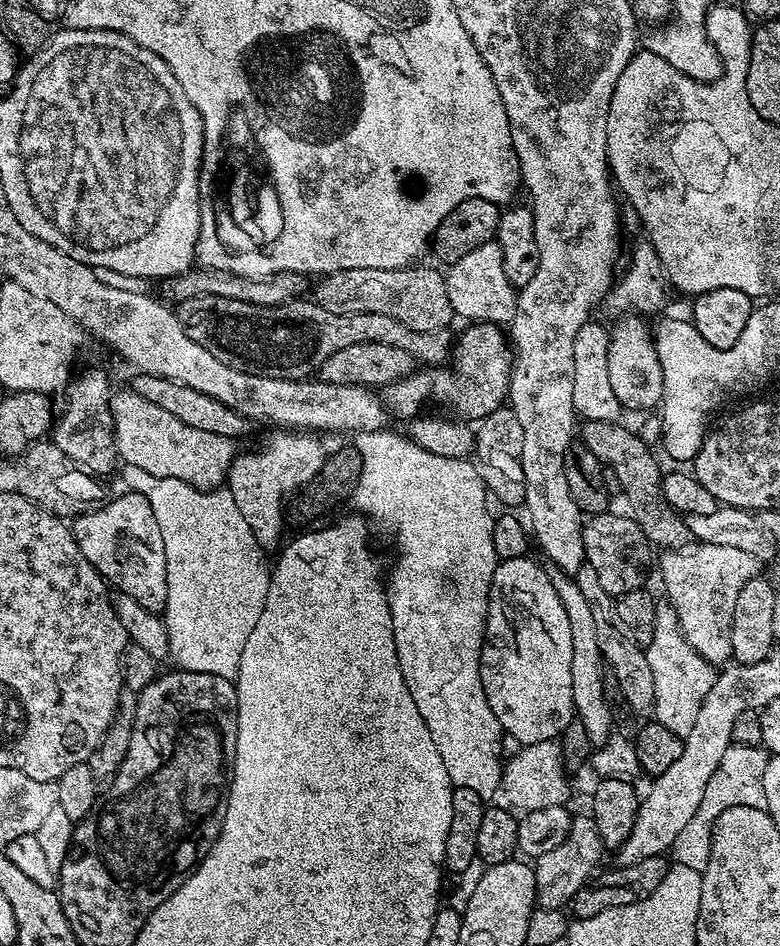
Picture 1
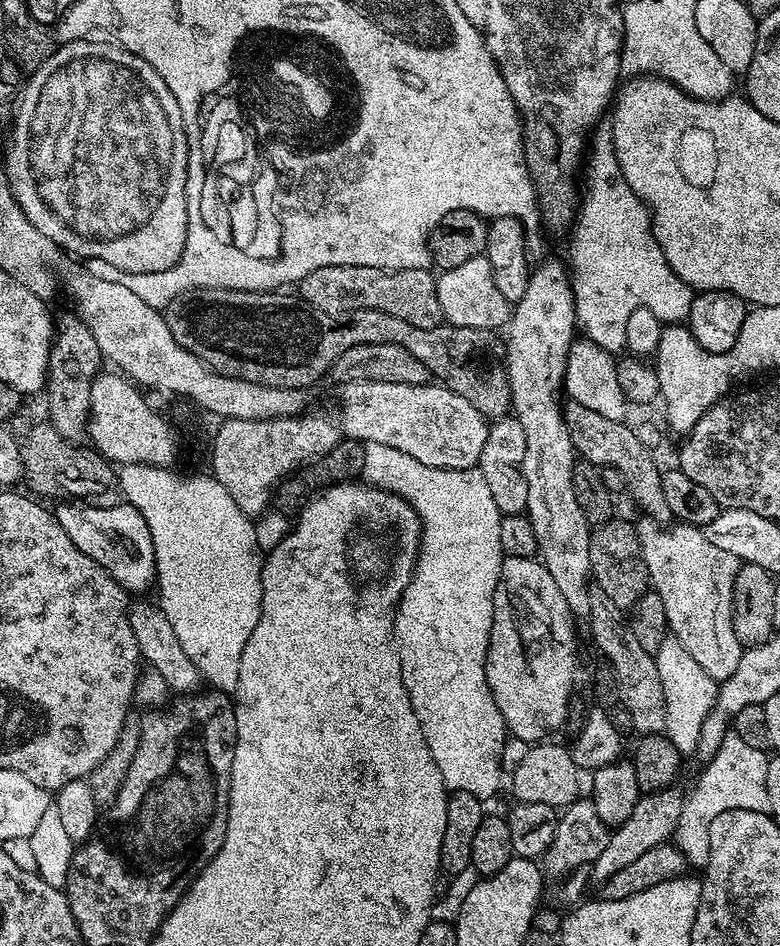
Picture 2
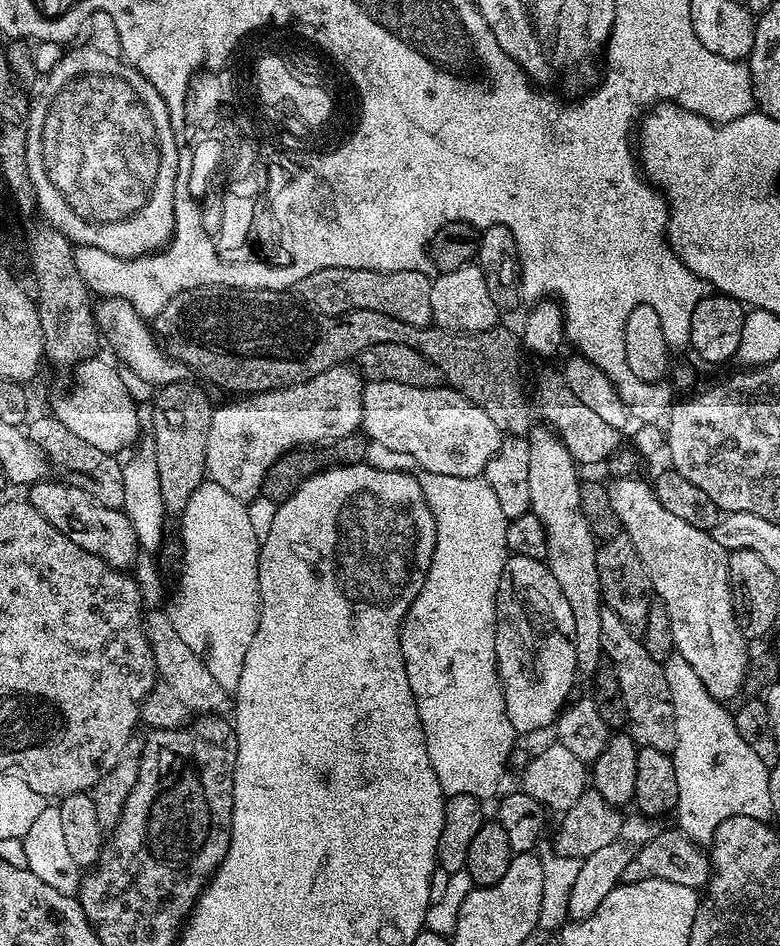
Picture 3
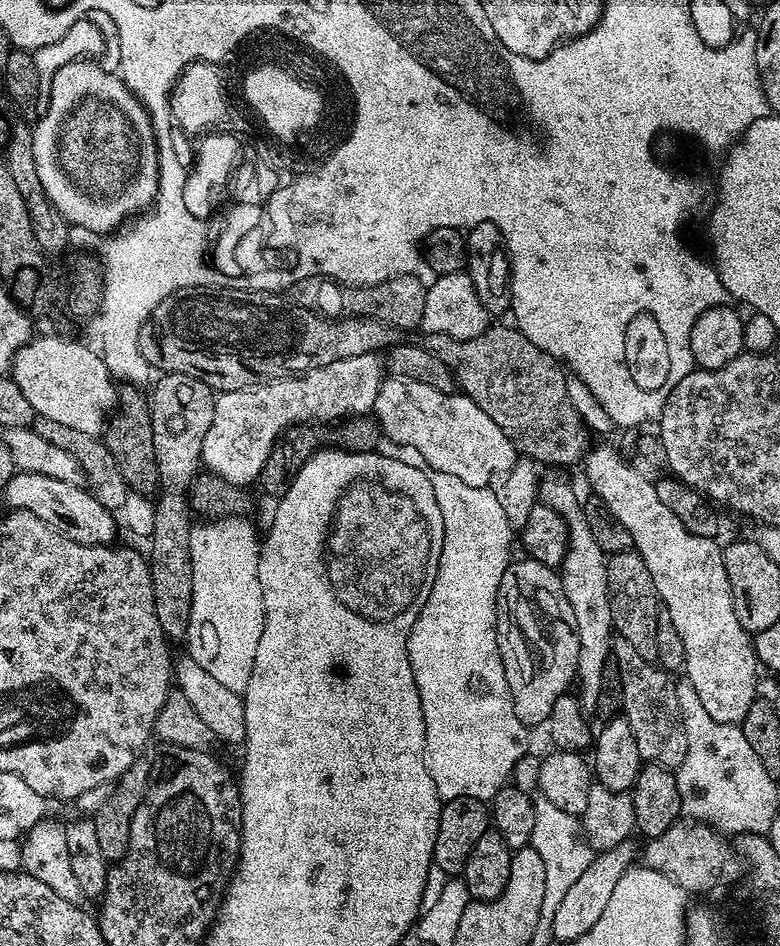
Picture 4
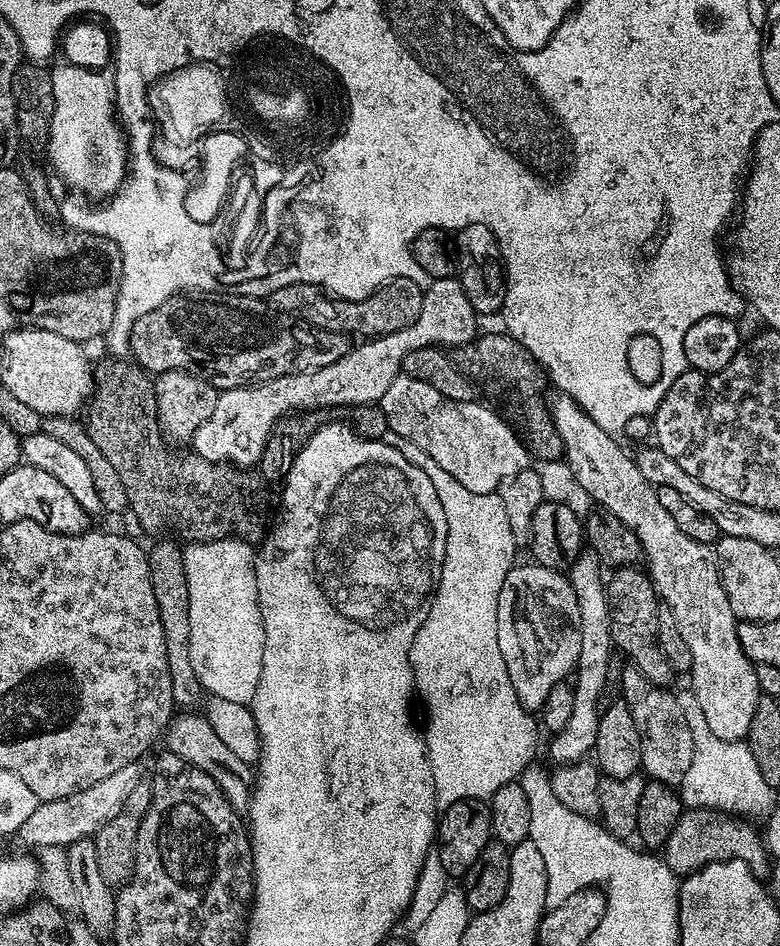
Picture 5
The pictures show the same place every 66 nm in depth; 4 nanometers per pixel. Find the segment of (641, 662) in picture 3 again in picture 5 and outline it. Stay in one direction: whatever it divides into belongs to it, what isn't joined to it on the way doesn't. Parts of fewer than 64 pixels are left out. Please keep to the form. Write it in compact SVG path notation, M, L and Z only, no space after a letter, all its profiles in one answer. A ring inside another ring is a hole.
M631 666L625 667L621 671L620 687L622 702L630 710L634 724L638 727L639 742L642 743L641 769L655 783L665 784L671 788L679 787L682 779L686 776L686 772L690 770L693 757L693 735L685 720L684 709L681 707L677 695L668 692L670 690L665 687L652 684L645 678L644 674Z

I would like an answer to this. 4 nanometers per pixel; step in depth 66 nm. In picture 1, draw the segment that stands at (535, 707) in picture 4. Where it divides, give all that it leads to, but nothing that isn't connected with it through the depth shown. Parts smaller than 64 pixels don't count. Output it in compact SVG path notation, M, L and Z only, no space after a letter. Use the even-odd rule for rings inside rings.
M523 556L522 558L501 560L497 563L492 575L492 585L488 591L488 613L486 614L486 626L484 627L484 645L480 655L480 677L482 678L482 690L486 694L486 702L490 702L490 710L494 710L494 718L498 718L501 729L511 739L513 736L517 740L515 743L520 746L560 738L563 731L566 730L566 726L569 726L576 710L572 697L572 683L570 682L570 654L574 654L574 646L570 642L570 618L566 618L566 610L548 577L549 571L543 568L538 561L532 559Z

